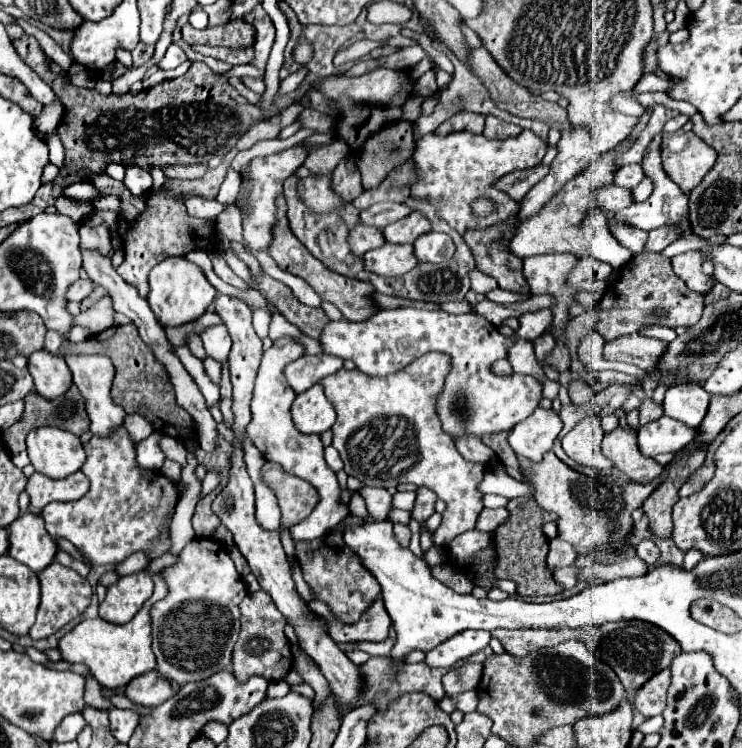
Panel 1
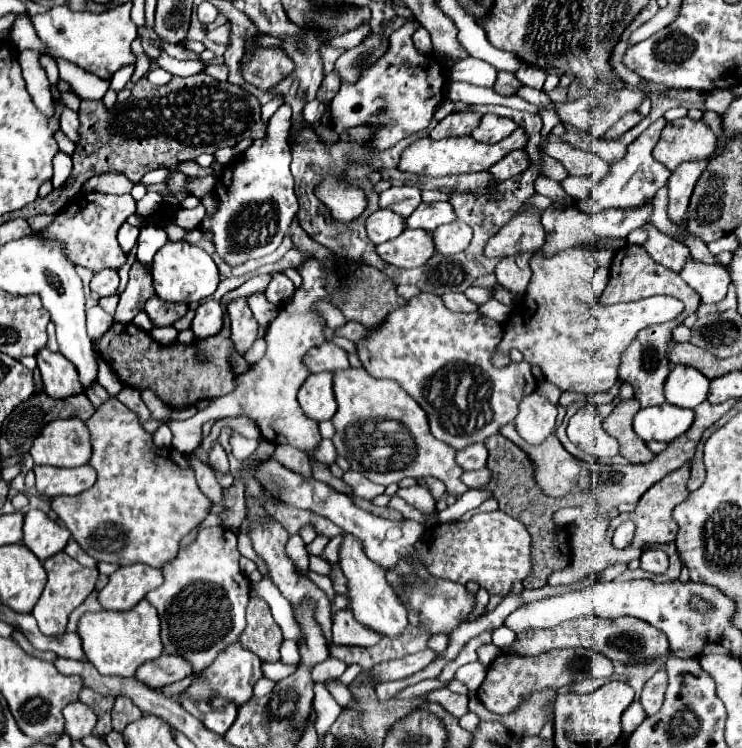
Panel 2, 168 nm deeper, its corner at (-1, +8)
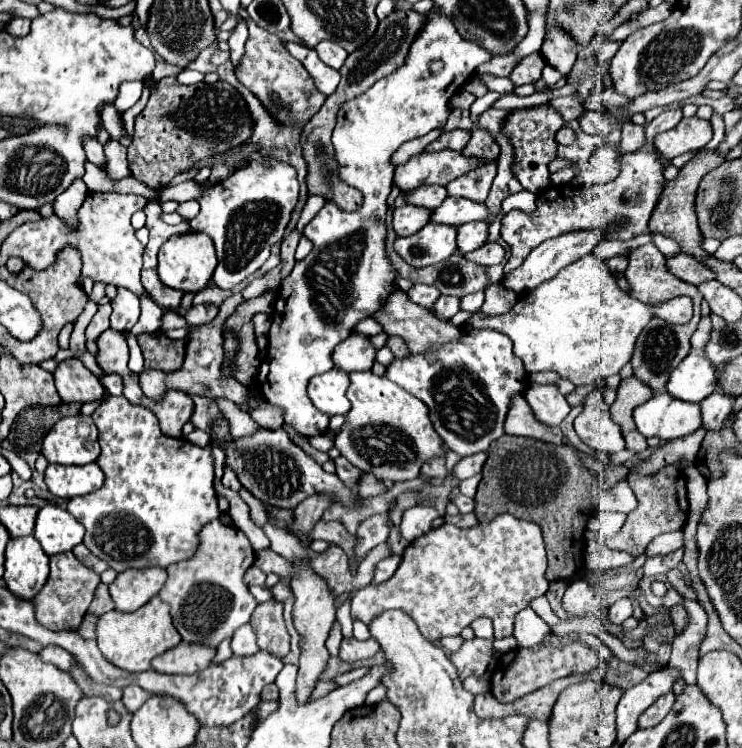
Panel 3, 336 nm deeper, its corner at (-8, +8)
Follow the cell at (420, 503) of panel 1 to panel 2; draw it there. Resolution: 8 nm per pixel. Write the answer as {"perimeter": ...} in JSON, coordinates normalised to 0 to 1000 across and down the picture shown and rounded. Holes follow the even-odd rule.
{"perimeter":[[[570,638],[570,640],[565,640],[565,646],[567,646],[567,648],[573,648],[573,651],[581,656],[584,667],[594,667],[594,662],[600,659],[600,648],[597,648],[592,640],[584,640],[584,638]]]}

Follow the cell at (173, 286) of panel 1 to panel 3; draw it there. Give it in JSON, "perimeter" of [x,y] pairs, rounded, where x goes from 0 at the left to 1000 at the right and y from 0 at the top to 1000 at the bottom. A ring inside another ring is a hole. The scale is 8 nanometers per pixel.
{"perimeter":[[[248,311],[232,314],[213,336],[213,368],[216,376],[240,389],[270,389],[283,378],[283,370],[291,357],[291,338],[288,325],[278,311]]]}

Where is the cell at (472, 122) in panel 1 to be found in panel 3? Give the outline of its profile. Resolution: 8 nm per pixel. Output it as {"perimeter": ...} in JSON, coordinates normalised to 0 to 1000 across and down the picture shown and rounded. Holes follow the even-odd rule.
{"perimeter":[[[615,172],[615,175],[604,175],[604,178],[596,178],[588,189],[582,189],[574,202],[577,205],[588,205],[588,202],[596,202],[596,199],[609,199],[609,202],[623,202],[628,197],[633,186],[633,175],[623,175],[623,172]]]}

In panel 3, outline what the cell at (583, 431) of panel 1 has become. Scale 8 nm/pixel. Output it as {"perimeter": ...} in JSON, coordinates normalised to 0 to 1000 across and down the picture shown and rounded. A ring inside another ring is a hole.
{"perimeter":[[[806,520],[792,525],[787,536],[787,549],[774,560],[774,574],[779,584],[803,603],[830,606],[844,598],[836,571],[822,560],[819,541],[814,539]]]}

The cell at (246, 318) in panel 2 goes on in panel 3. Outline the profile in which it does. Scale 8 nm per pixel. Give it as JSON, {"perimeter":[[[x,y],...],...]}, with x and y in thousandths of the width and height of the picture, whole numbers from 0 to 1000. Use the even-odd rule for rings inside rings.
{"perimeter":[[[348,418],[342,421],[342,445],[345,448],[358,448],[361,445],[361,437],[364,437],[364,424],[356,421],[356,418]]]}

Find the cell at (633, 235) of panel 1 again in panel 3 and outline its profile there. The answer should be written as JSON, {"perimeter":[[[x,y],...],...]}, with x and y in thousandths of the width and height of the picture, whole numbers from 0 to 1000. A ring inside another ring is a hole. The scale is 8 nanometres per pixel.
{"perimeter":[[[911,341],[906,346],[898,349],[900,354],[900,362],[906,362],[914,373],[925,376],[925,378],[933,378],[933,381],[943,381],[943,378],[951,378],[951,376],[960,376],[962,373],[962,362],[957,362],[957,357],[951,357],[946,349],[930,344],[930,341]]]}

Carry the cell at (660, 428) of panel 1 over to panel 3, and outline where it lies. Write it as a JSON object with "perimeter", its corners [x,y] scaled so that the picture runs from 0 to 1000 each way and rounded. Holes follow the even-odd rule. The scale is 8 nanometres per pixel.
{"perimeter":[[[884,525],[876,536],[860,541],[854,547],[854,566],[860,571],[860,576],[868,582],[868,584],[889,584],[892,590],[906,590],[906,587],[914,587],[914,584],[925,584],[930,579],[935,579],[943,568],[946,568],[946,560],[943,560],[943,541],[938,539],[925,539],[925,536],[916,536],[911,531],[906,531],[903,525]]]}

